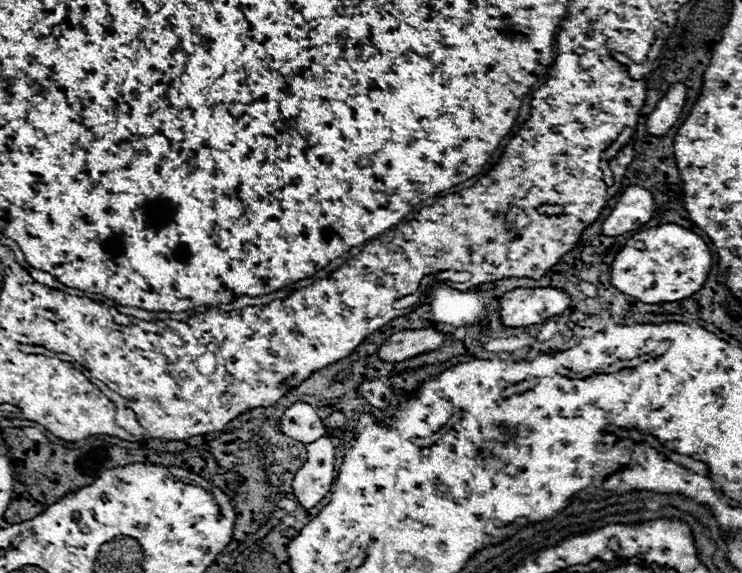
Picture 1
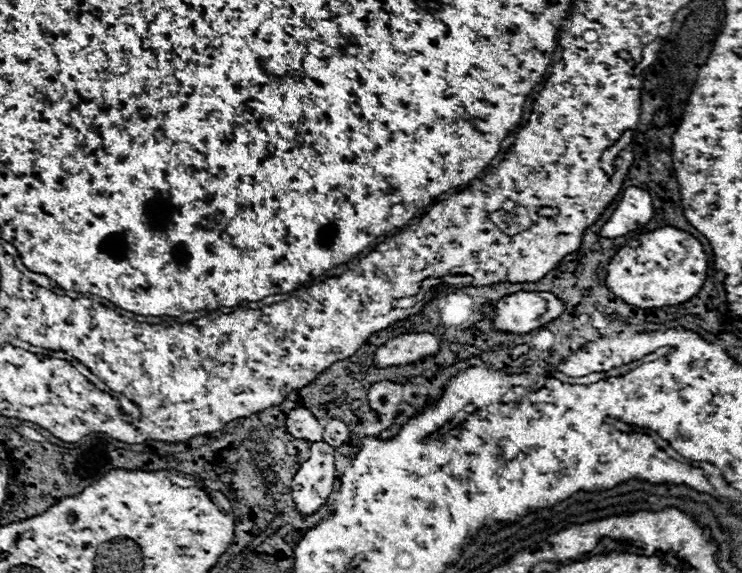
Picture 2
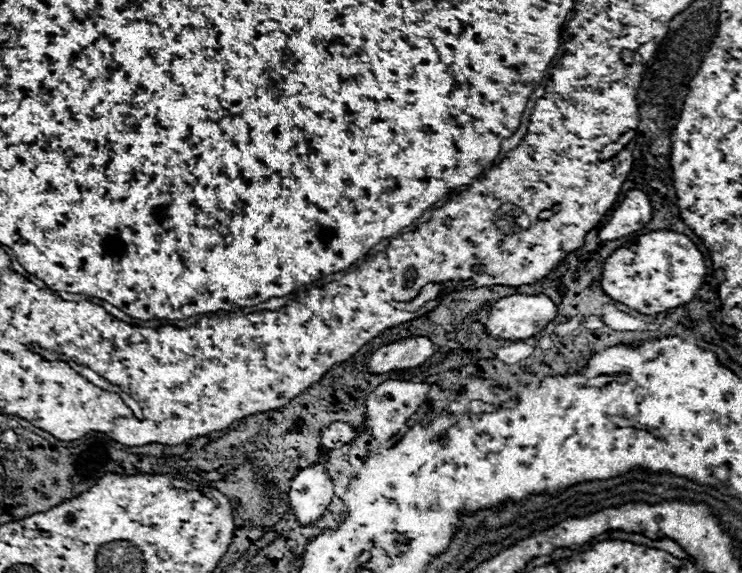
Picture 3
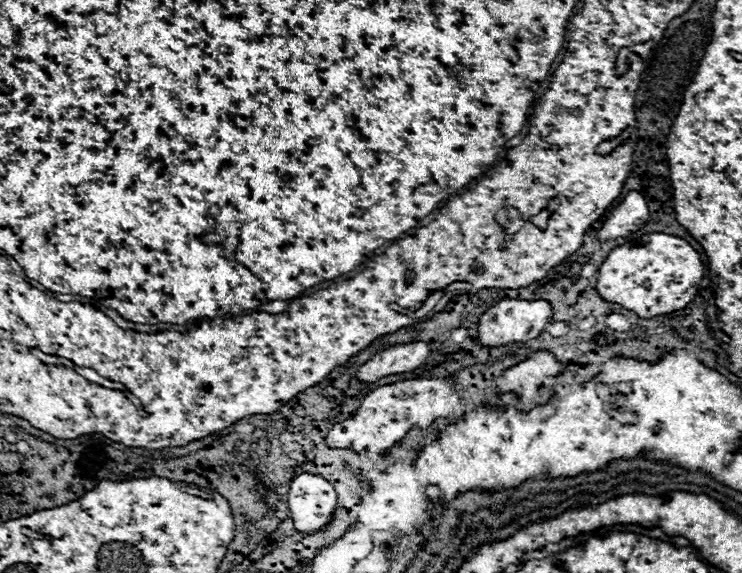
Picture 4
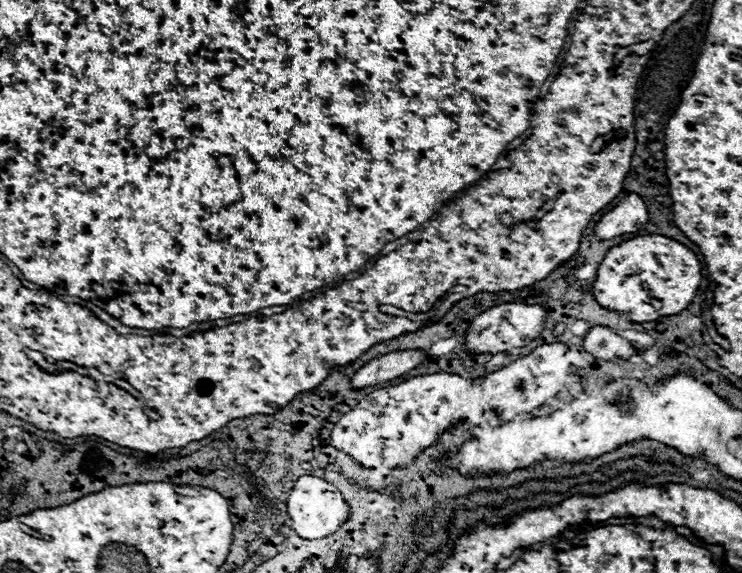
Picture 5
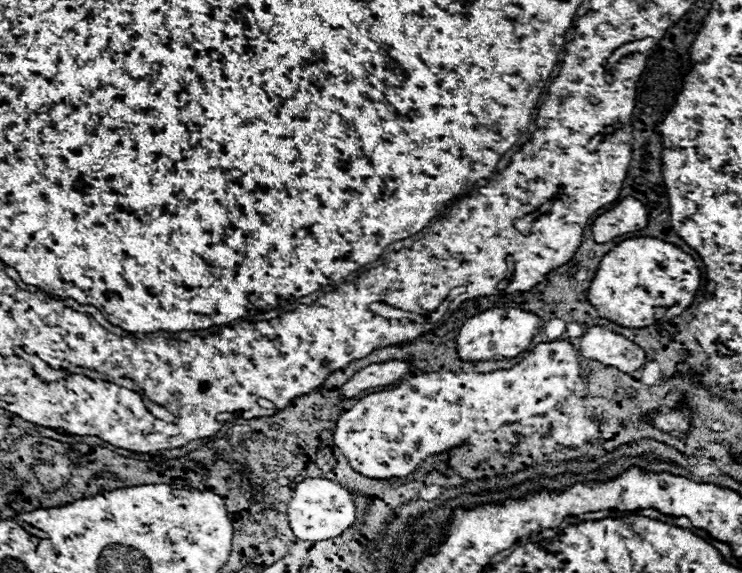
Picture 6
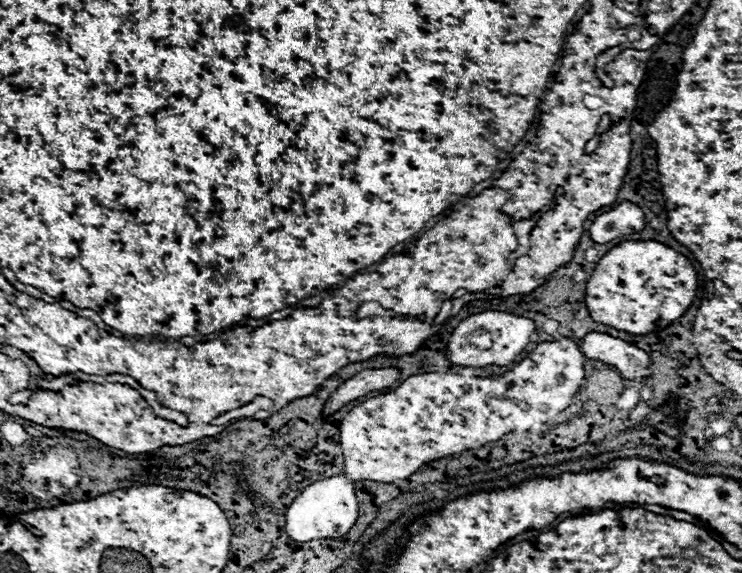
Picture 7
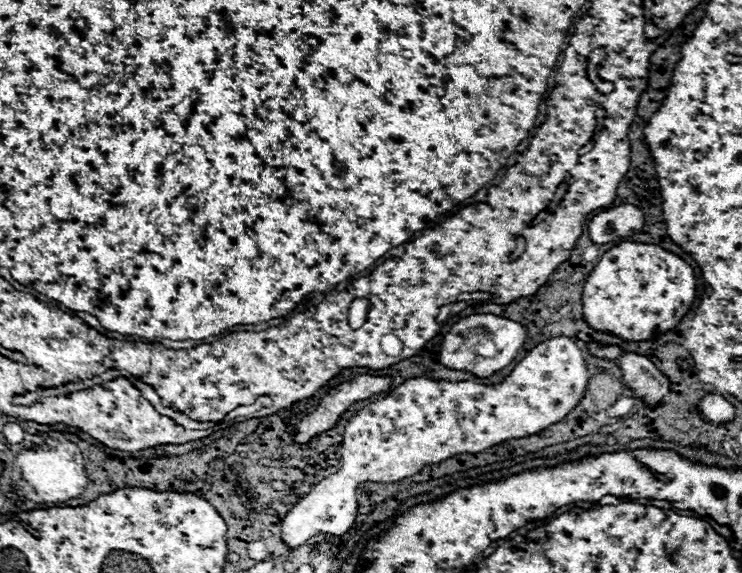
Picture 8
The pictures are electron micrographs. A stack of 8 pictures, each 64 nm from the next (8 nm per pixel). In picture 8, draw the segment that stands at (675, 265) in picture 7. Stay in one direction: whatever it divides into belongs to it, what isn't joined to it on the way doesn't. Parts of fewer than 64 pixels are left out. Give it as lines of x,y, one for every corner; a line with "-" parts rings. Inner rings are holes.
622,242
610,248
582,288
586,324
624,342
644,342
676,328
696,298
694,270
678,256
654,244

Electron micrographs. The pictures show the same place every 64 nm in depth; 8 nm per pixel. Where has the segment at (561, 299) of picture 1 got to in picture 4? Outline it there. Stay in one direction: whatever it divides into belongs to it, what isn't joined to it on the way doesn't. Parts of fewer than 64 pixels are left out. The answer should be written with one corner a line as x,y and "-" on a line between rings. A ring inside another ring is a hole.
500,300
496,306
492,306
488,312
480,316
478,322
478,336
476,342
486,346
486,348
496,348
496,346
506,346
512,342
528,342
540,336
540,332
546,328
546,324
552,318
552,308
546,300

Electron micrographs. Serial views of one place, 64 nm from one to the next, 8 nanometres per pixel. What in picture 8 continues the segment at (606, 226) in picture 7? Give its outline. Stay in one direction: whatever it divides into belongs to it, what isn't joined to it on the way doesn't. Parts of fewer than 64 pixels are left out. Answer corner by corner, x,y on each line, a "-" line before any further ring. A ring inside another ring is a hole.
622,204
602,214
596,214
588,224
588,234
594,244
608,244
618,236
634,236
644,226
644,214
640,208

